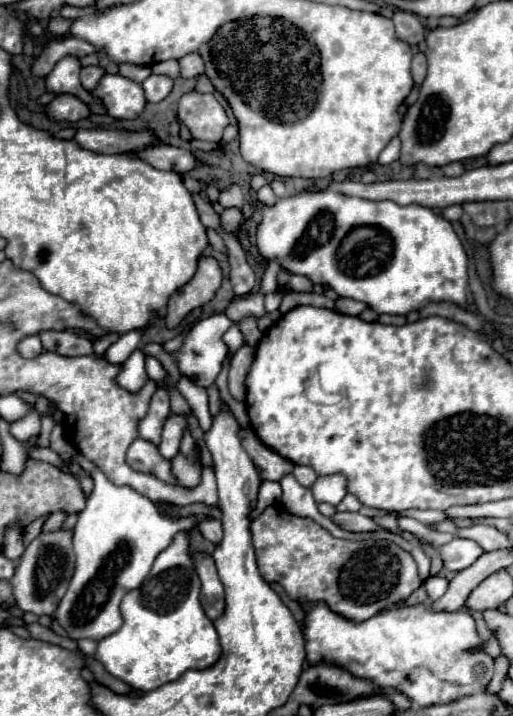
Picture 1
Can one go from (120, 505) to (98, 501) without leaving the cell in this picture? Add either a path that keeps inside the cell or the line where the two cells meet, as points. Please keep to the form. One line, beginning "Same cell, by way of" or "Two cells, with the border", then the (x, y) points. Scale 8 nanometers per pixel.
Same cell, by way of (109, 502)

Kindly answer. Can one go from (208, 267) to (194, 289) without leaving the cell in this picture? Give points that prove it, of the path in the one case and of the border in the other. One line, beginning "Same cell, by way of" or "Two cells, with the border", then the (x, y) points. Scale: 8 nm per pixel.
Same cell, by way of (200, 278)

